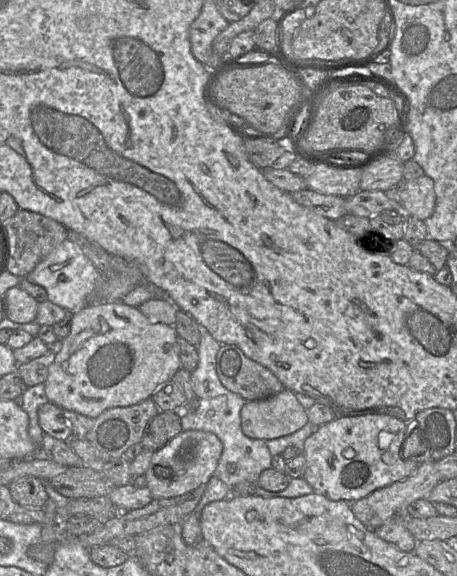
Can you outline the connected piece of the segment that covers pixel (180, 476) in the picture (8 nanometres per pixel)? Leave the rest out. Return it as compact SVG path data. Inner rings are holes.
M202 430L180 432L152 455L150 466L144 475L145 486L150 490L152 498L164 499L180 496L207 484L214 476L222 449L220 439L211 432ZM158 465L169 468L169 478L160 478L155 474L155 467Z

